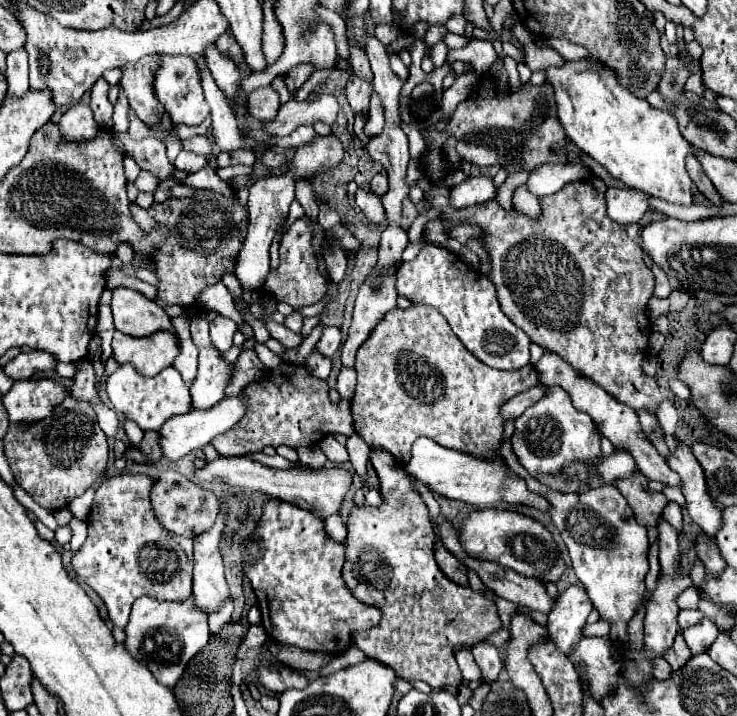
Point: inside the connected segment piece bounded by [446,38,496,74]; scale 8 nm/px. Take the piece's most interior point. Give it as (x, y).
(480, 53)

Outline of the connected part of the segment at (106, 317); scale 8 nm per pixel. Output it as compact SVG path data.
M99 305L97 319L96 332L114 329L112 311L109 305Z

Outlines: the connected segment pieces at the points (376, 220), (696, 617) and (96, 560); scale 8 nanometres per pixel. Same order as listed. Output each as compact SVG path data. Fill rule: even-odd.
M360 188L360 190L356 192L356 204L358 204L358 208L364 212L364 216L366 216L366 220L368 220L370 224L382 224L382 222L386 220L386 216L384 216L384 206L382 206L380 198L374 196L372 192Z
M680 610L678 614L678 624L680 628L688 628L688 626L694 626L698 622L704 620L704 614L700 610Z
M118 474L106 478L94 496L94 504L88 516L88 538L72 558L72 566L78 578L98 592L108 608L110 620L120 628L126 628L130 606L140 596L150 596L164 602L184 602L192 594L192 540L168 534L156 522L150 504L150 488L152 478L142 474Z

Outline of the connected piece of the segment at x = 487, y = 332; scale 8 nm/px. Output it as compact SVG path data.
M432 244L422 246L418 256L412 262L402 262L400 272L398 272L396 290L400 296L408 298L414 304L426 304L426 306L436 308L448 320L452 332L458 336L458 340L464 344L464 348L472 356L476 356L480 362L484 362L486 366L498 368L498 370L516 370L530 362L530 338L516 324L512 324L508 320L508 316L500 310L498 298L496 298L496 288L490 282L490 278L468 270L466 264L450 250L432 246Z

